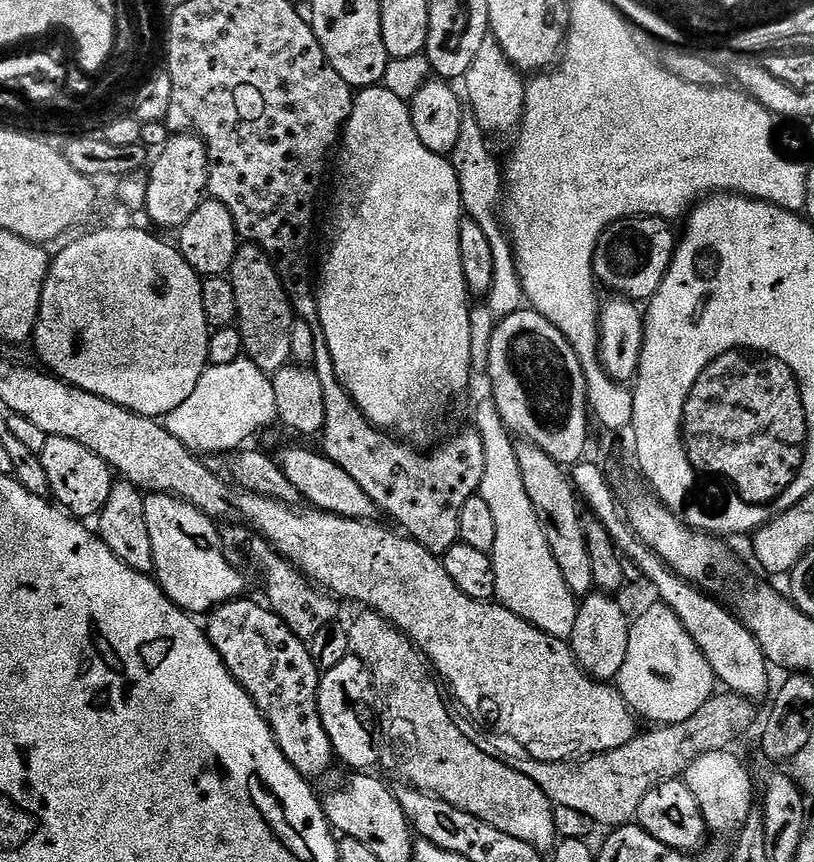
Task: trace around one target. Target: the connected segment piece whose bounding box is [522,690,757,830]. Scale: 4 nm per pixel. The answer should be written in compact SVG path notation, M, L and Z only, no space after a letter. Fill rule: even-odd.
M721 691L711 696L686 722L653 727L653 732L641 731L626 746L618 750L597 752L575 762L525 759L522 771L529 776L550 798L556 808L578 810L594 818L597 826L613 830L633 823L646 794L659 784L679 780L684 771L702 754L722 752L733 747L732 743L756 720L757 705L732 691Z

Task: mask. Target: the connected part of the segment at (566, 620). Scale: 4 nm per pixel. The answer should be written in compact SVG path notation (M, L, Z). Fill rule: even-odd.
M481 384L471 385L470 397L476 403L474 430L486 446L486 474L478 494L490 502L498 529L498 539L490 554L494 562L495 599L538 630L559 640L571 641L574 622L578 618L578 598L570 586L566 586L566 578L562 578L562 570L558 570L558 562L554 562L554 554L550 554L550 542L546 542L542 522L538 522L538 514L534 514L534 506L526 495L526 485L522 483L522 473L518 470L514 437L506 422L502 422L502 414L498 414L491 387Z

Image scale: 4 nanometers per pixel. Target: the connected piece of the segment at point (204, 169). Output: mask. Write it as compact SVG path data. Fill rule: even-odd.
M196 134L169 135L166 146L155 153L146 172L146 216L160 228L178 230L198 210L208 191L208 148Z

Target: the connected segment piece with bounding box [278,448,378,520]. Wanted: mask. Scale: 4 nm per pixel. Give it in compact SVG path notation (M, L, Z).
M288 448L278 456L278 463L286 478L290 478L294 490L298 490L301 501L307 502L311 507L355 520L370 520L377 515L378 509L370 494L366 494L366 490L362 490L362 486L358 486L358 482L354 482L354 478L350 478L350 474L346 474L346 470L342 470L342 466L324 455L323 451Z

